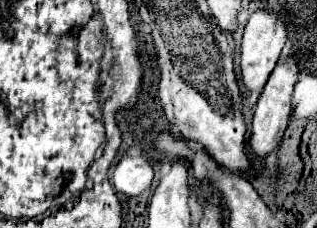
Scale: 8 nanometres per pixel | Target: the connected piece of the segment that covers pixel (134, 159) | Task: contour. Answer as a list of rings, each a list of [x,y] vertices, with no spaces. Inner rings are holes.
[[[125,153],[113,171],[113,187],[127,195],[139,195],[151,187],[153,181],[153,167],[143,155],[129,155]]]

